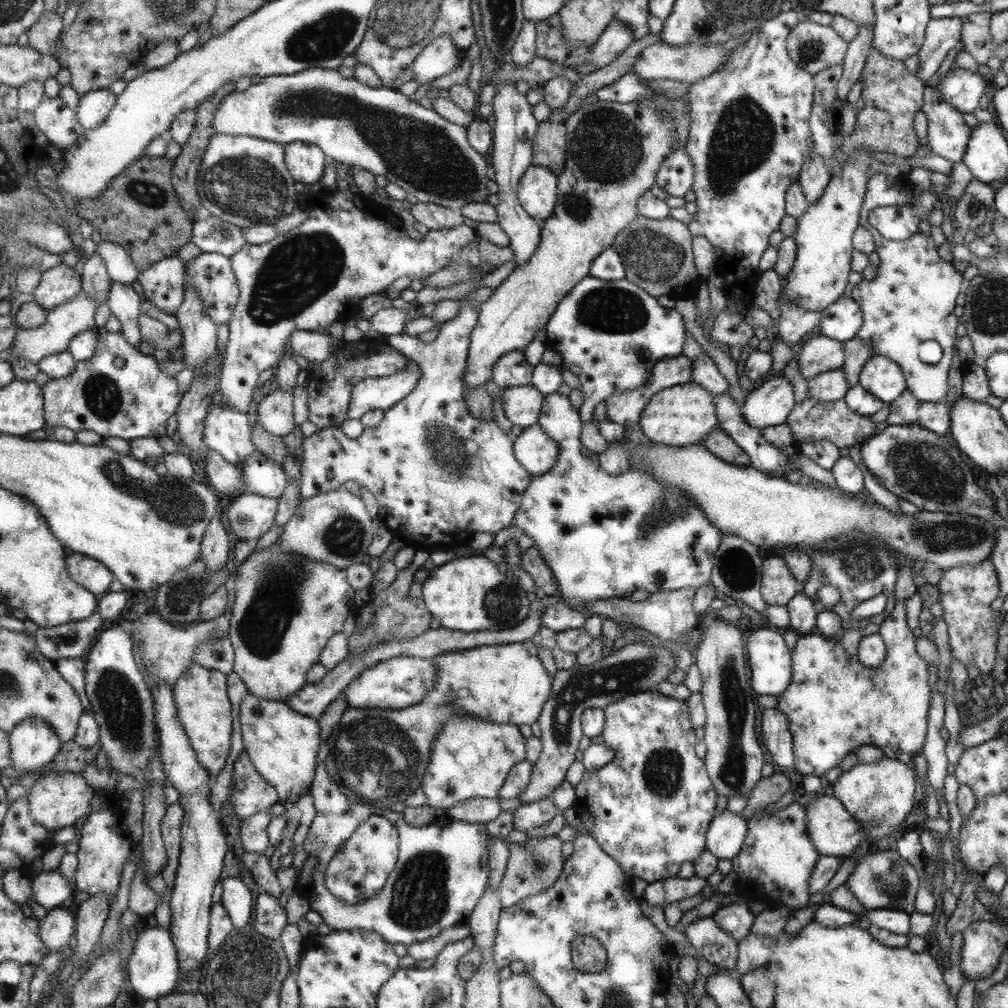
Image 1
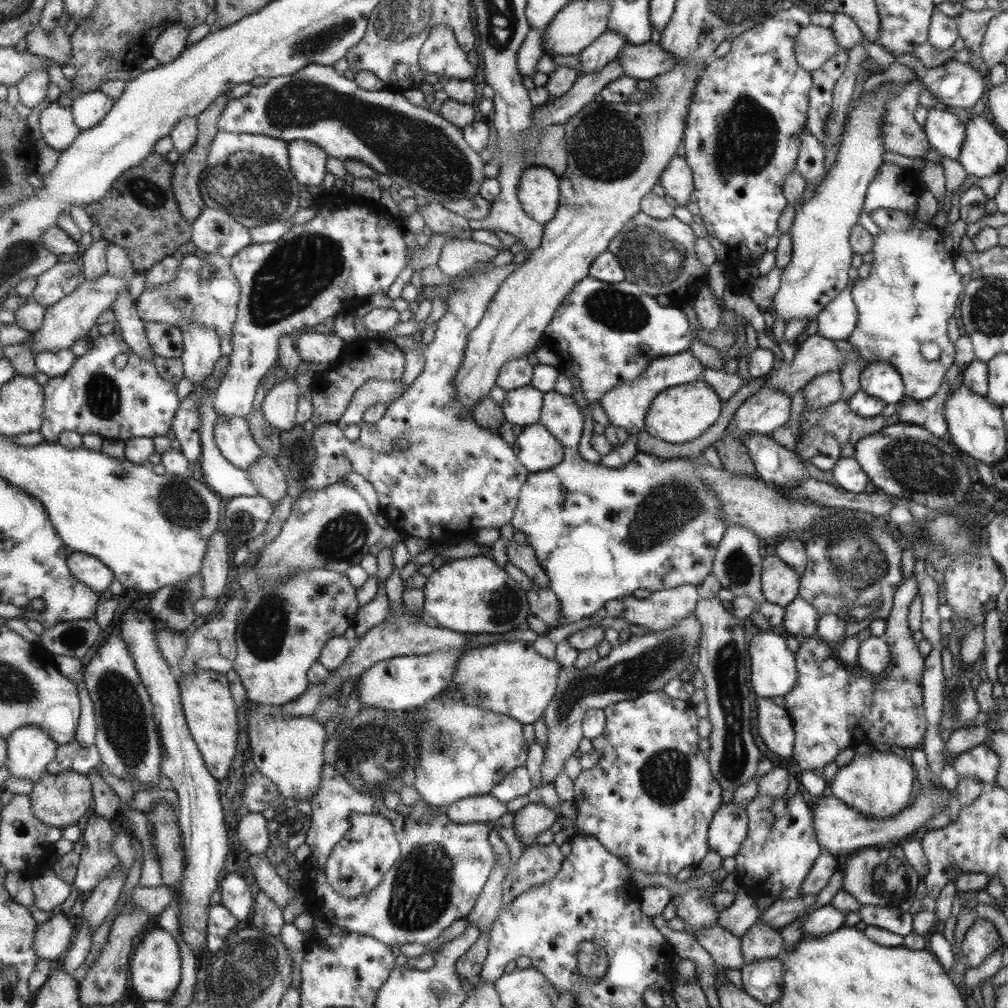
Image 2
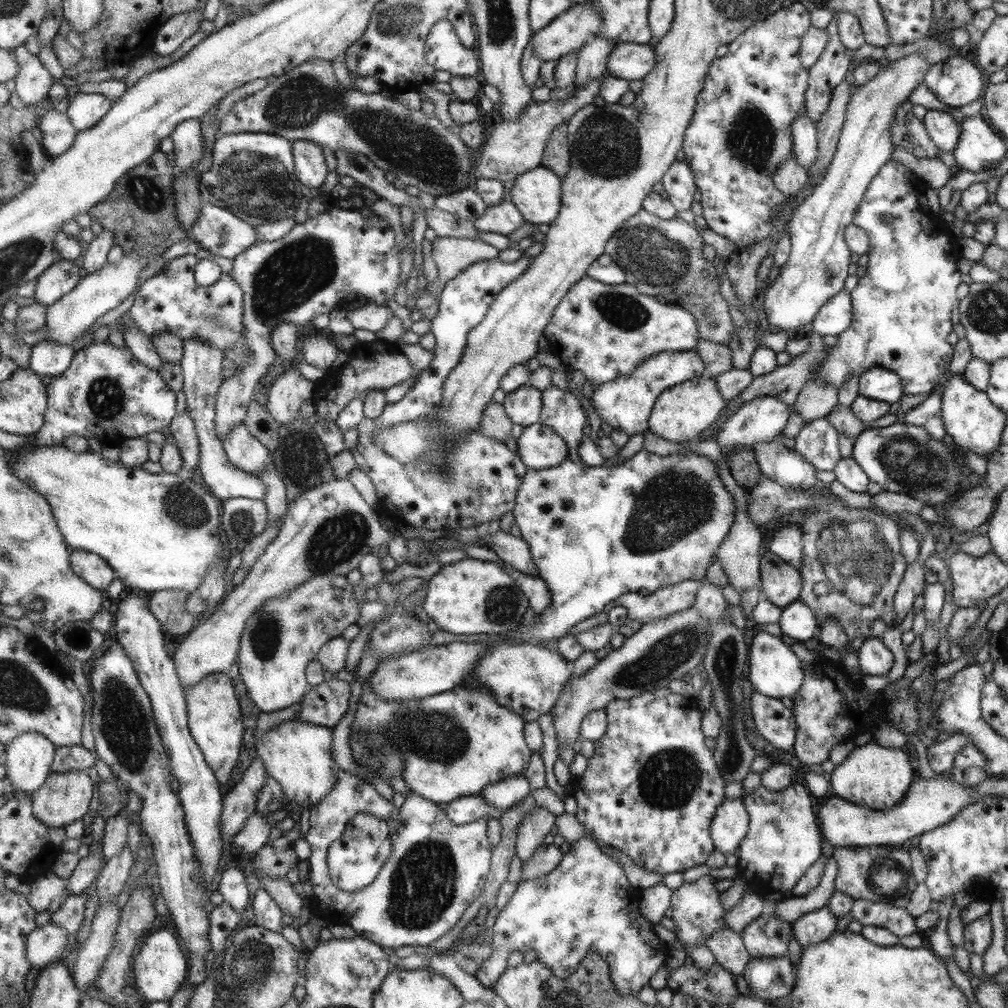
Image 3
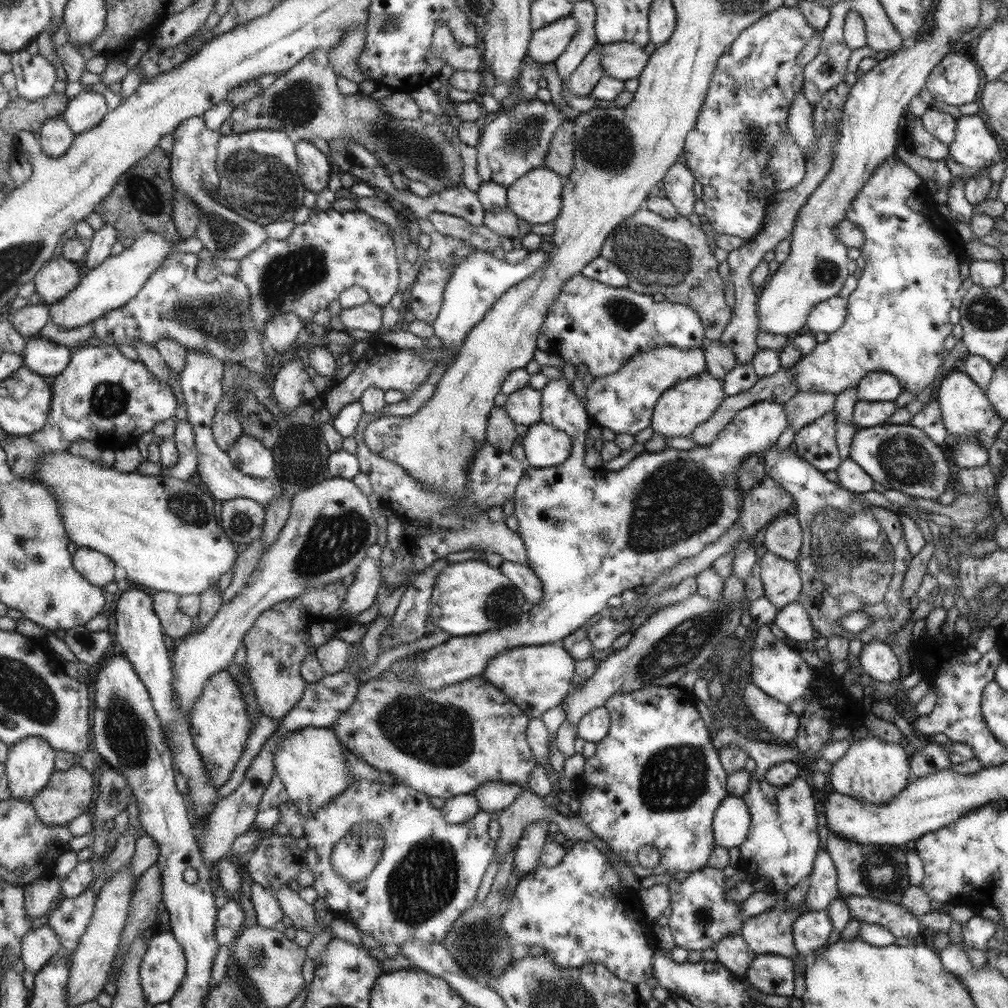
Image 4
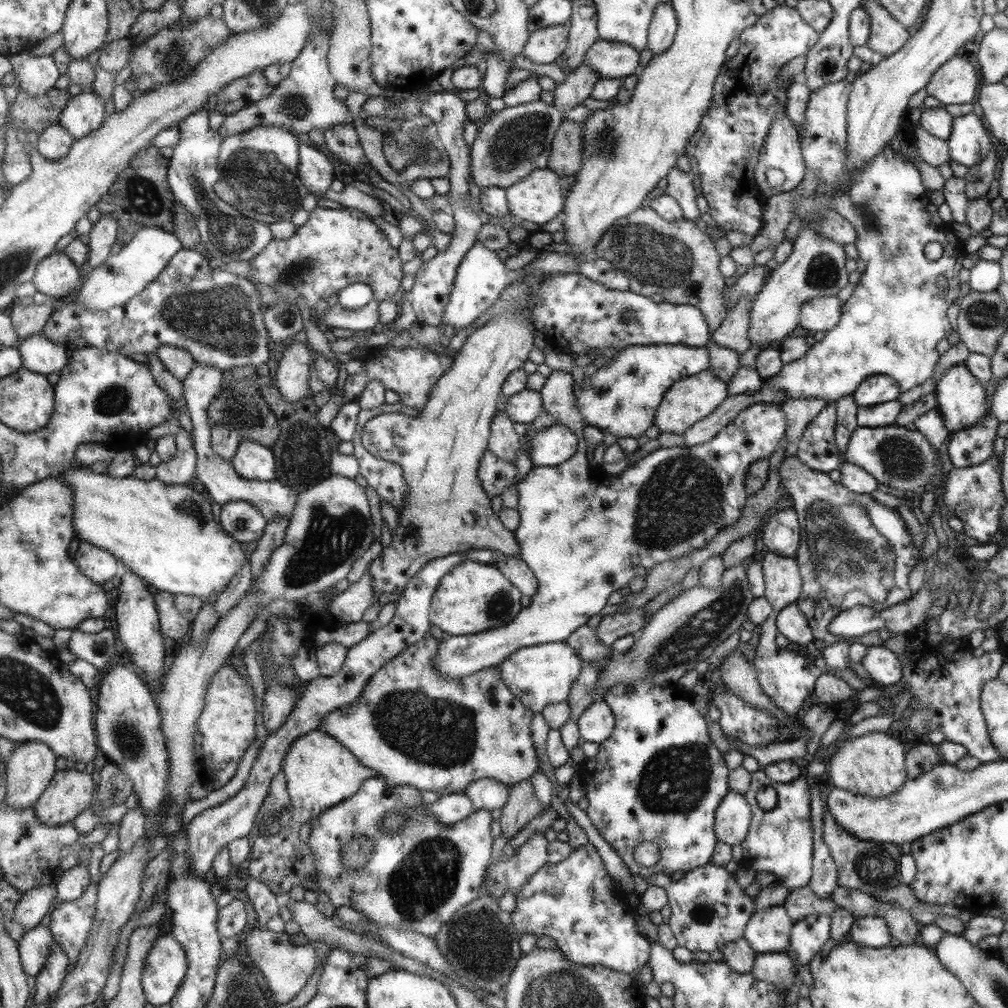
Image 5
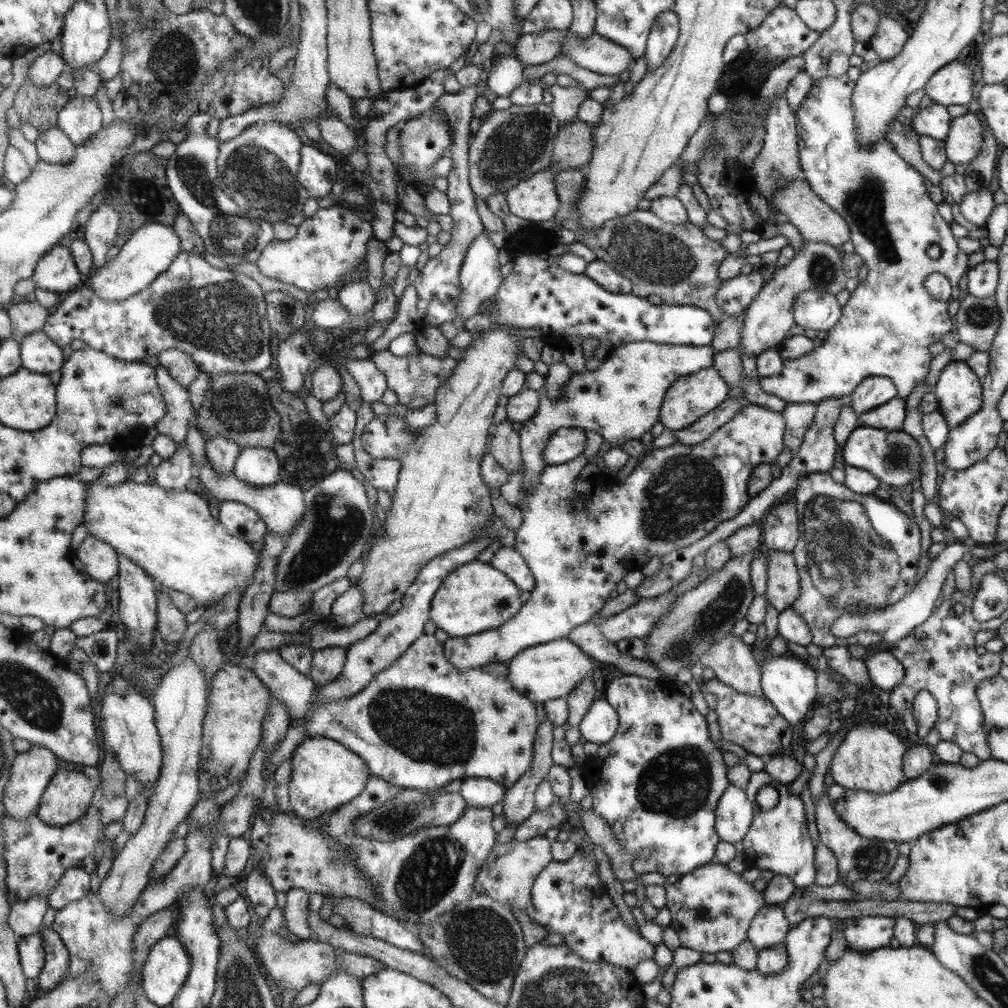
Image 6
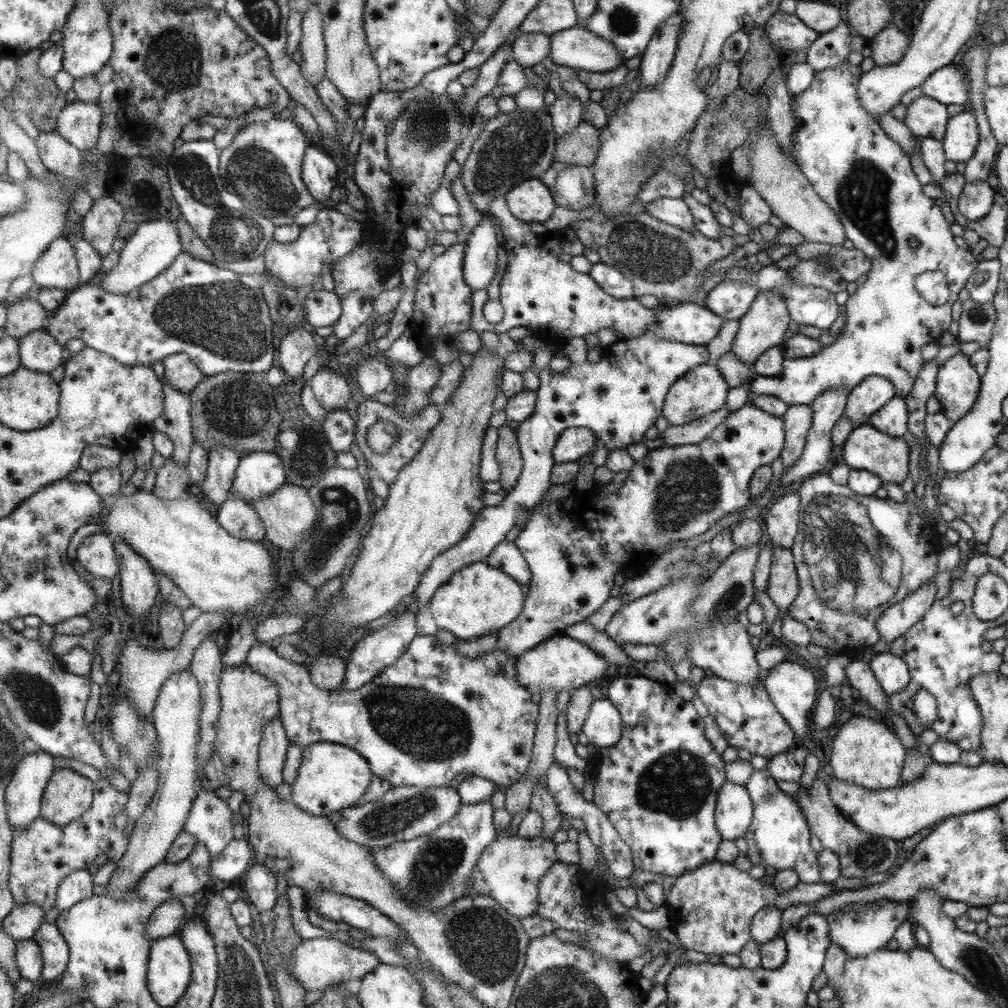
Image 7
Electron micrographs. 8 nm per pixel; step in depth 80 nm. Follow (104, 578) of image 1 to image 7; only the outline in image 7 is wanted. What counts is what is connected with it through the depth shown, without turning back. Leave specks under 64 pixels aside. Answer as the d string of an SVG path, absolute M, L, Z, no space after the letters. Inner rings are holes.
M105 534L85 538L77 549L78 562L97 578L115 578L120 574L120 556L117 556L115 539Z

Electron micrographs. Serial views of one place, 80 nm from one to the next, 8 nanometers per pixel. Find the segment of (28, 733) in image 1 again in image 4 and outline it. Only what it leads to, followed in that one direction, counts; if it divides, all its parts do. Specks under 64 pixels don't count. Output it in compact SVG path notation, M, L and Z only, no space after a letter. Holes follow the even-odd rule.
M40 736L11 745L4 764L11 798L31 801L49 784L56 771L57 750Z

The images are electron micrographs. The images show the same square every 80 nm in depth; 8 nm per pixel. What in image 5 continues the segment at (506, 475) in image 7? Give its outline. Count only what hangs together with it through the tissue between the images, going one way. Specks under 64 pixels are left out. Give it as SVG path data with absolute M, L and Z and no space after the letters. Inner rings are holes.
M497 411L492 420L491 435L488 438L487 450L490 454L509 464L515 462L522 443L522 438L513 430L513 424L504 412Z

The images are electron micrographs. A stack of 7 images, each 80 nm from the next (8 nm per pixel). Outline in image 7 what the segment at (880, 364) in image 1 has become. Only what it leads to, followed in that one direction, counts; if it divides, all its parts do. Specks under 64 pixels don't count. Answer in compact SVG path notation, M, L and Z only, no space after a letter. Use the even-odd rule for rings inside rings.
M881 376L865 378L849 391L844 416L854 427L866 425L890 399L896 397L892 381Z

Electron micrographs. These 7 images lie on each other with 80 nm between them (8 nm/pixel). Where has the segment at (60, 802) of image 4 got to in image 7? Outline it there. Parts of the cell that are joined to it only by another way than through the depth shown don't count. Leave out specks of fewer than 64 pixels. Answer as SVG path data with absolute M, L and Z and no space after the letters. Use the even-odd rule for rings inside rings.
M57 768L45 791L42 817L65 826L80 819L91 807L96 784L73 769Z

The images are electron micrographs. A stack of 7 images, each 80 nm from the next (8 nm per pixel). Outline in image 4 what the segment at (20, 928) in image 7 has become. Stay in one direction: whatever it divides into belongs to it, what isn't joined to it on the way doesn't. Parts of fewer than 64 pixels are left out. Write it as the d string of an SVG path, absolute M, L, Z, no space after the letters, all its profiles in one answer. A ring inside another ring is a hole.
M56 876L49 880L40 879L24 887L24 890L27 916L37 923L41 916L49 916L61 900L62 879Z

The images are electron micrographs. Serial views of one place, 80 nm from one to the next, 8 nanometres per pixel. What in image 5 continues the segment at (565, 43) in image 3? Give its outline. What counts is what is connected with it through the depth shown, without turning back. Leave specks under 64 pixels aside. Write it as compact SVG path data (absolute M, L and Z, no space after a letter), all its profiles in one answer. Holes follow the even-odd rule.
M563 23L545 27L528 34L521 54L534 64L555 63L566 48L570 24Z

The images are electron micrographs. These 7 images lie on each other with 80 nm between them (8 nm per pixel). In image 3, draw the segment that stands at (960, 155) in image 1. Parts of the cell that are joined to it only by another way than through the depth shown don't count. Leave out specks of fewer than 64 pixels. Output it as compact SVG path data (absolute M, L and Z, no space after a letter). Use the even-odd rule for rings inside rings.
M929 109L923 117L928 137L934 142L934 145L940 152L953 152L956 144L960 140L959 124L951 118L945 111Z

